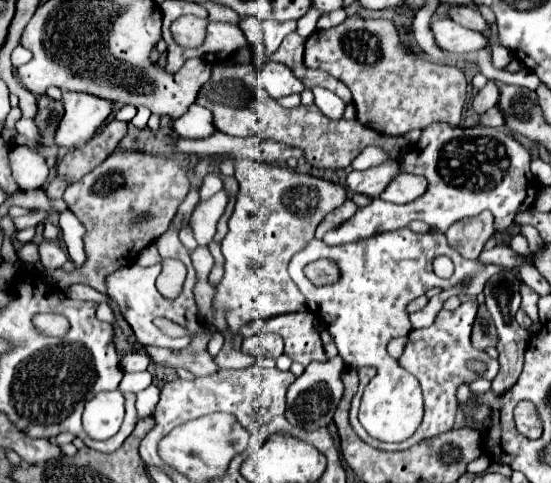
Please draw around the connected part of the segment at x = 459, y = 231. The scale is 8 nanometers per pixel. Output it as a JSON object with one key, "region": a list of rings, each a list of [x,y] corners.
{"region":[[[482,212],[472,218],[462,218],[446,230],[448,244],[464,258],[478,258],[486,240],[494,234],[494,216]]]}

